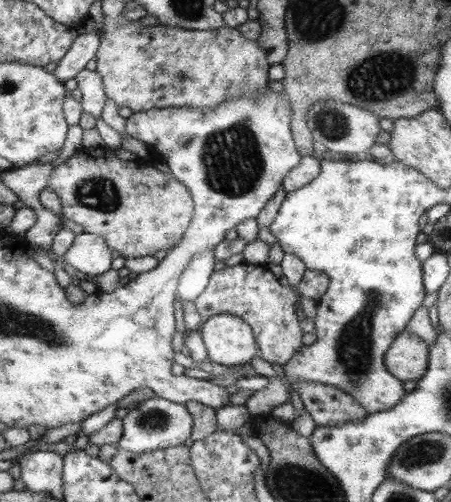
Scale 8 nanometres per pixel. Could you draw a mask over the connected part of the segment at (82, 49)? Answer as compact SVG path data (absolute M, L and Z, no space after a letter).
M98 25L93 31L77 35L68 52L57 62L53 74L62 82L74 78L78 71L84 69L86 62L94 58L100 42L100 34L102 28Z

